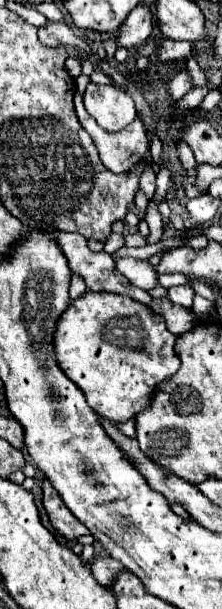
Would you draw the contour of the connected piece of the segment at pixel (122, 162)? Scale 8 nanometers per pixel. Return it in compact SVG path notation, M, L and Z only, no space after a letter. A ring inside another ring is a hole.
M80 92L74 94L74 106L82 128L92 136L100 152L100 160L110 172L114 174L128 172L136 162L144 158L148 150L148 132L140 118L136 118L130 126L126 126L120 132L106 132L84 110Z

